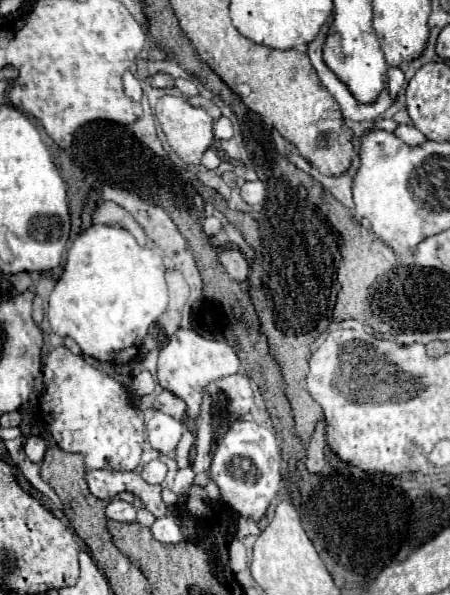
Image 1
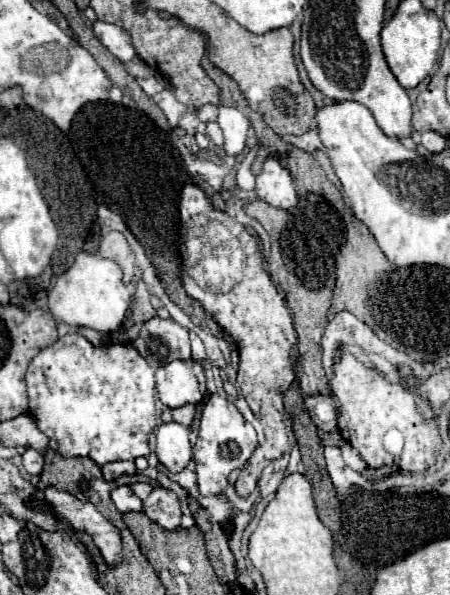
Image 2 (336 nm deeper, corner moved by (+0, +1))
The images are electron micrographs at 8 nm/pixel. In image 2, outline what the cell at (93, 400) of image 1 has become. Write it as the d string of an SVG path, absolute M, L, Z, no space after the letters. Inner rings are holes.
M69 332L31 360L25 382L29 414L47 434L49 448L61 456L87 456L99 466L149 456L147 440L155 426L155 370L133 346L91 346L83 336Z

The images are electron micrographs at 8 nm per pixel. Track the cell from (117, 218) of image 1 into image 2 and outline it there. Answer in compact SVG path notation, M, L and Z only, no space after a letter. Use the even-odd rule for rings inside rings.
M109 232L101 238L99 244L99 254L103 258L111 258L115 260L125 274L125 282L131 280L133 276L133 266L135 266L135 254L129 248L129 242L125 240L125 236L121 232Z

